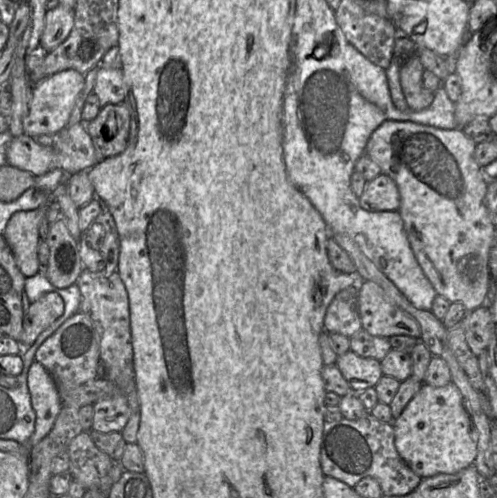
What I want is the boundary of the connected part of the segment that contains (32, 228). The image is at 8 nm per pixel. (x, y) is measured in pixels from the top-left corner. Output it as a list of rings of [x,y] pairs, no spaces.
[[[48,203],[31,211],[18,211],[9,219],[3,238],[9,245],[17,267],[26,277],[38,273],[38,229],[46,216]]]

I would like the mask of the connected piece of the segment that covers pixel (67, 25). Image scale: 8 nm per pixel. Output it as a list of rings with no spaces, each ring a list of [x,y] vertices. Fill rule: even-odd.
[[[59,4],[45,15],[44,30],[40,39],[40,49],[49,53],[69,36],[74,25],[74,9]]]

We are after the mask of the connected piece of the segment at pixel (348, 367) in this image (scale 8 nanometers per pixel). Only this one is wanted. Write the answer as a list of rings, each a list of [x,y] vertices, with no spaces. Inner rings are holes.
[[[352,350],[338,356],[335,365],[351,387],[352,393],[375,387],[383,376],[381,361],[362,357]]]

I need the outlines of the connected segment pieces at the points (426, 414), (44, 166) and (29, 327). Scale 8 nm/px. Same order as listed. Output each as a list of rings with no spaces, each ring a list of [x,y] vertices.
[[[450,382],[442,387],[423,384],[401,415],[393,419],[395,447],[400,457],[422,479],[438,474],[455,474],[472,465],[477,455],[477,440],[471,419],[462,404],[457,386]]]
[[[25,134],[12,138],[6,148],[6,159],[9,165],[28,171],[34,177],[57,168],[53,146],[42,146],[36,138]]]
[[[49,292],[30,303],[28,312],[23,319],[23,333],[20,344],[31,346],[37,337],[47,329],[64,312],[64,302],[56,292]]]

